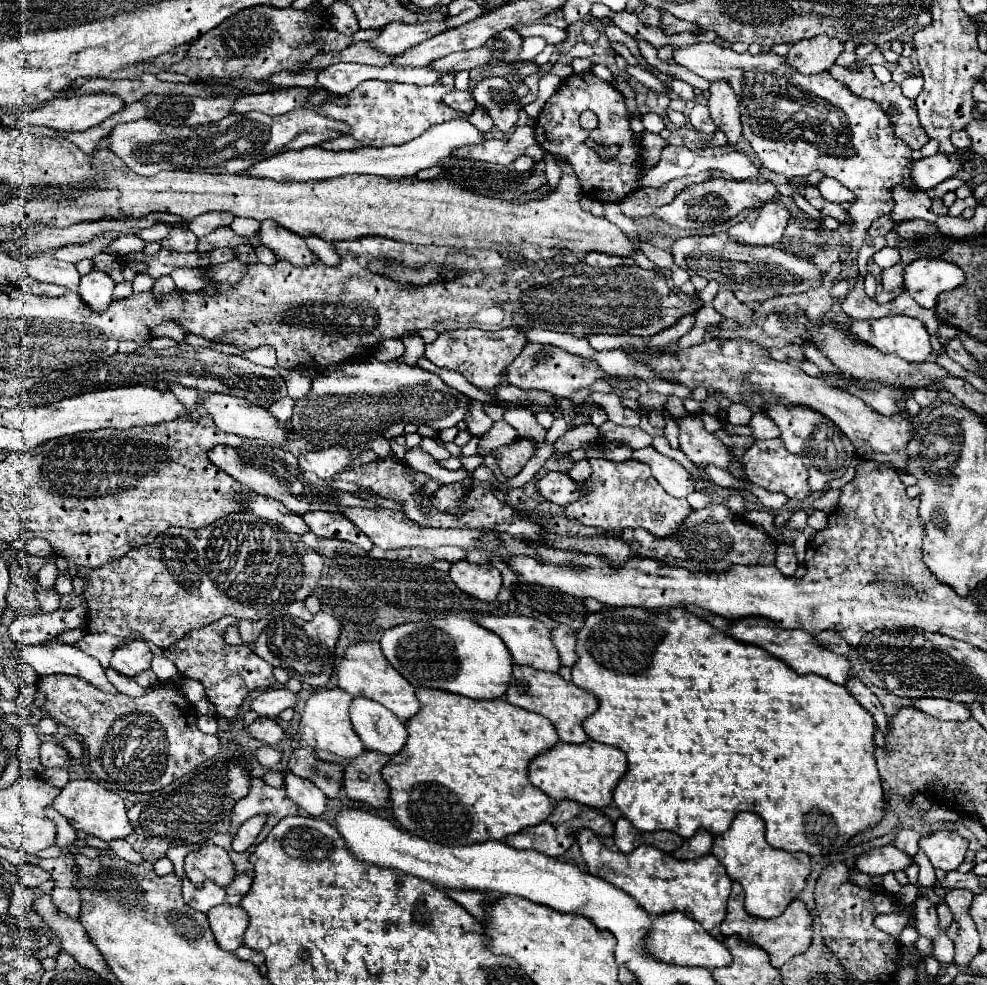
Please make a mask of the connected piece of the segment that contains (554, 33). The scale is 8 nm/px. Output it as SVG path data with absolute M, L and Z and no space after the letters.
M533 24L515 30L521 37L540 36L545 39L547 44L556 44L566 39L564 30L550 24Z

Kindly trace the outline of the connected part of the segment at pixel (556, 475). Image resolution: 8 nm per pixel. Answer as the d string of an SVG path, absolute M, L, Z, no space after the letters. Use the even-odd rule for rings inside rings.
M548 472L536 478L536 490L542 494L542 498L560 506L566 506L582 496L582 490L576 486L576 482L562 472Z

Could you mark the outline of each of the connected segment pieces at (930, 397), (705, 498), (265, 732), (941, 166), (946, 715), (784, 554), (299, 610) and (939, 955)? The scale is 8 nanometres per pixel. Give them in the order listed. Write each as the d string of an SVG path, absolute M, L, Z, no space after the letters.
M912 390L912 398L922 406L930 406L932 402L936 402L936 390Z
M702 490L692 492L686 500L688 500L688 504L690 504L692 508L702 508L702 506L706 506L706 504L714 502L714 500L712 500L712 496L710 496L710 494L706 494L706 492L702 492Z
M256 718L250 726L248 726L248 734L268 746L276 746L282 738L284 738L284 732L282 728L278 726L276 720L270 720L270 718Z
M938 152L930 158L914 160L910 166L910 176L912 176L912 182L916 188L930 190L930 188L938 186L940 182L944 182L946 178L952 178L962 162L964 162L964 154L944 156Z
M916 698L912 700L912 706L940 720L968 720L970 718L968 706L958 704L958 702L946 702L938 698Z
M778 546L776 550L776 566L784 576L792 576L798 568L798 560L794 556L792 546Z
M294 601L288 604L287 612L289 612L291 616L306 621L310 621L313 618L313 615L310 612L308 612L307 608L304 606L304 603L299 601Z
M946 932L938 934L938 938L934 940L934 954L932 954L938 962L950 964L954 960L954 944L952 940L946 936Z

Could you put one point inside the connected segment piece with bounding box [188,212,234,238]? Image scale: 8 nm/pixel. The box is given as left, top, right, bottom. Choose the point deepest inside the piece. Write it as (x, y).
(206, 223)

